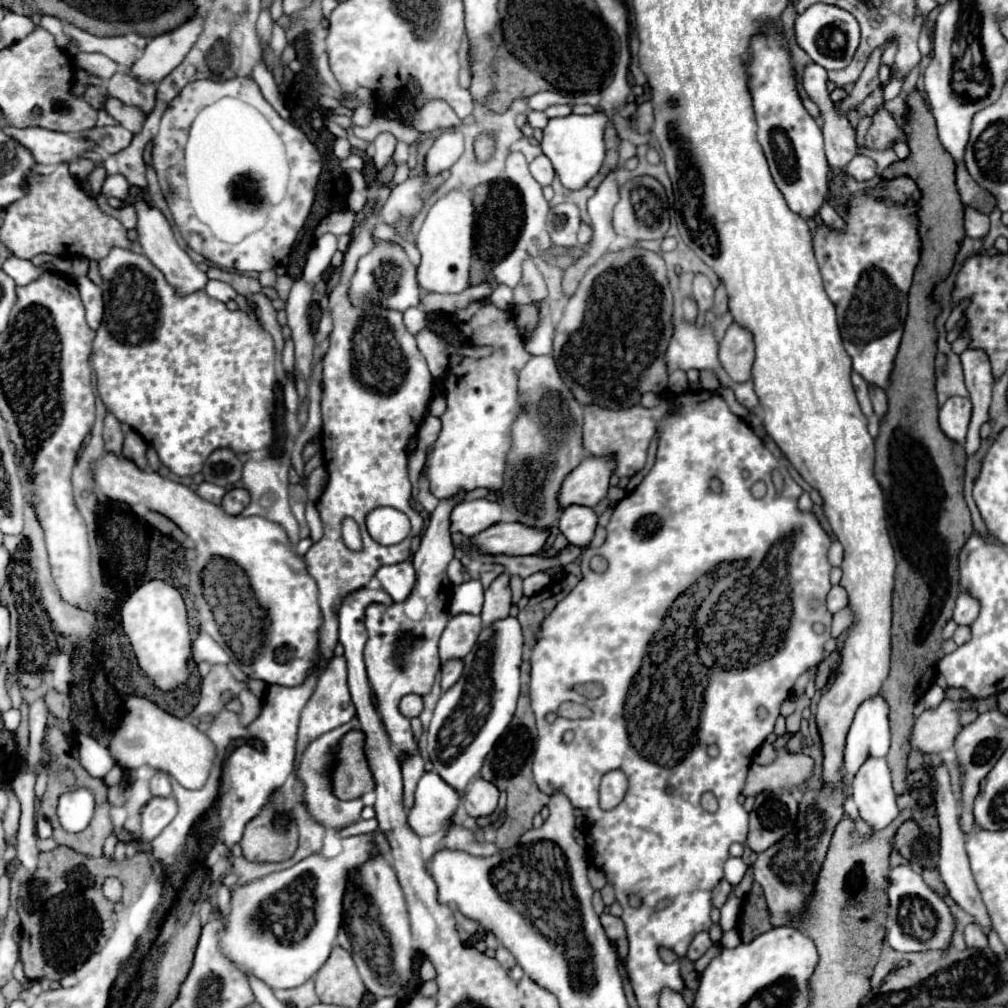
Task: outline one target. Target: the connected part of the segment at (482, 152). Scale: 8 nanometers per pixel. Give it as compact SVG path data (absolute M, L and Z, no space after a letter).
M479 136L477 142L475 142L477 158L483 162L483 160L487 160L491 156L491 152L493 152L493 138L491 136Z

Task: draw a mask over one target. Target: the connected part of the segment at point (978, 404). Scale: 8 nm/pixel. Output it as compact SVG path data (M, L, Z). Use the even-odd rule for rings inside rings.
M967 348L961 354L963 372L965 372L965 386L971 394L973 402L973 418L969 424L969 434L965 442L965 452L973 456L981 446L979 430L989 420L989 404L991 404L991 388L993 388L993 374L989 366L989 358L981 348Z

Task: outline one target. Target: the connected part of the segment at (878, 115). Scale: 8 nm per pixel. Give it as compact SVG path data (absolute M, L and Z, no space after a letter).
M879 106L875 114L871 116L871 126L865 134L865 148L869 150L889 150L895 142L907 142L907 134L903 130L903 124L897 126L893 114L885 110L885 106Z

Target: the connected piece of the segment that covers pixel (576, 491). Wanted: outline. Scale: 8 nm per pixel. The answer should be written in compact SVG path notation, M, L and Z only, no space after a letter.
M587 456L563 482L559 504L567 508L581 504L595 508L609 490L609 478L613 474L613 458Z

